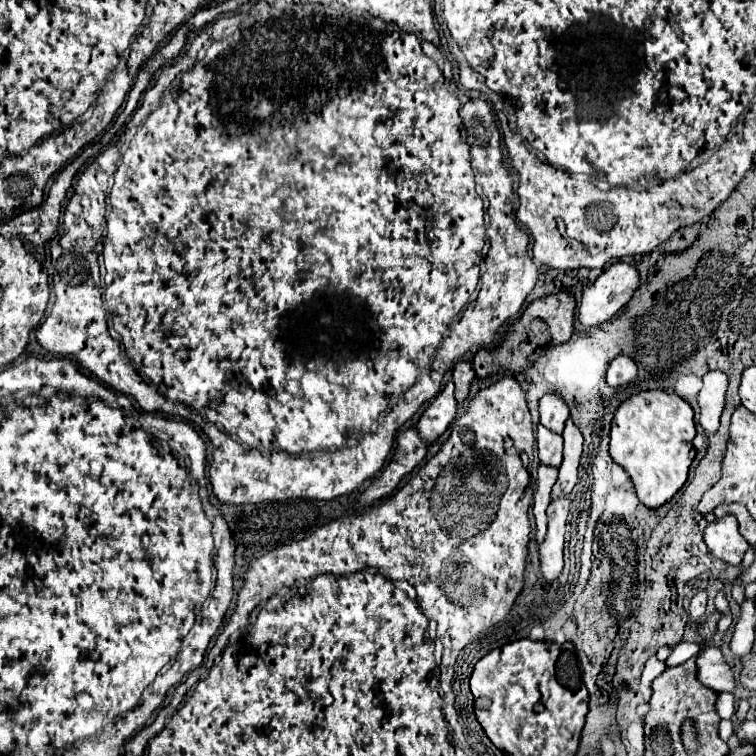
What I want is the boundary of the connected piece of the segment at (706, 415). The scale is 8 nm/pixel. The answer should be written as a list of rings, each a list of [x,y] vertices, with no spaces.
[[[721,370],[707,372],[703,376],[703,388],[699,392],[699,408],[701,408],[701,426],[705,432],[717,432],[719,416],[725,406],[727,394],[727,374]]]

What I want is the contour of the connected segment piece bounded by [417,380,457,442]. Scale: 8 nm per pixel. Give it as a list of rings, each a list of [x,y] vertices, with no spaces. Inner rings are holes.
[[[449,380],[445,384],[445,388],[441,390],[441,394],[427,406],[427,410],[423,412],[423,416],[417,422],[417,428],[421,430],[421,436],[429,442],[433,442],[433,438],[439,438],[449,424],[455,420],[457,416],[457,400],[455,400],[455,386]]]

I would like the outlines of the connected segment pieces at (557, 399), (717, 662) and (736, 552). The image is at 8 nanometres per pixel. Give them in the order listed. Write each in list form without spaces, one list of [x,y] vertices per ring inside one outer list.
[[[545,394],[539,400],[539,414],[541,414],[541,424],[553,432],[563,432],[565,420],[569,418],[569,406],[561,398],[561,394]]]
[[[705,646],[705,650],[701,650],[697,658],[697,678],[717,694],[735,690],[733,670],[717,646]]]
[[[733,514],[717,518],[705,528],[705,544],[715,558],[733,566],[741,564],[749,548],[747,540],[739,534],[739,524]]]

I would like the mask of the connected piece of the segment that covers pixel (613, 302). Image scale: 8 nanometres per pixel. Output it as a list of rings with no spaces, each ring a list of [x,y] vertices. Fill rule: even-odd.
[[[625,262],[611,264],[595,282],[583,292],[579,306],[579,320],[585,326],[599,326],[611,320],[635,294],[641,278],[635,266]]]

